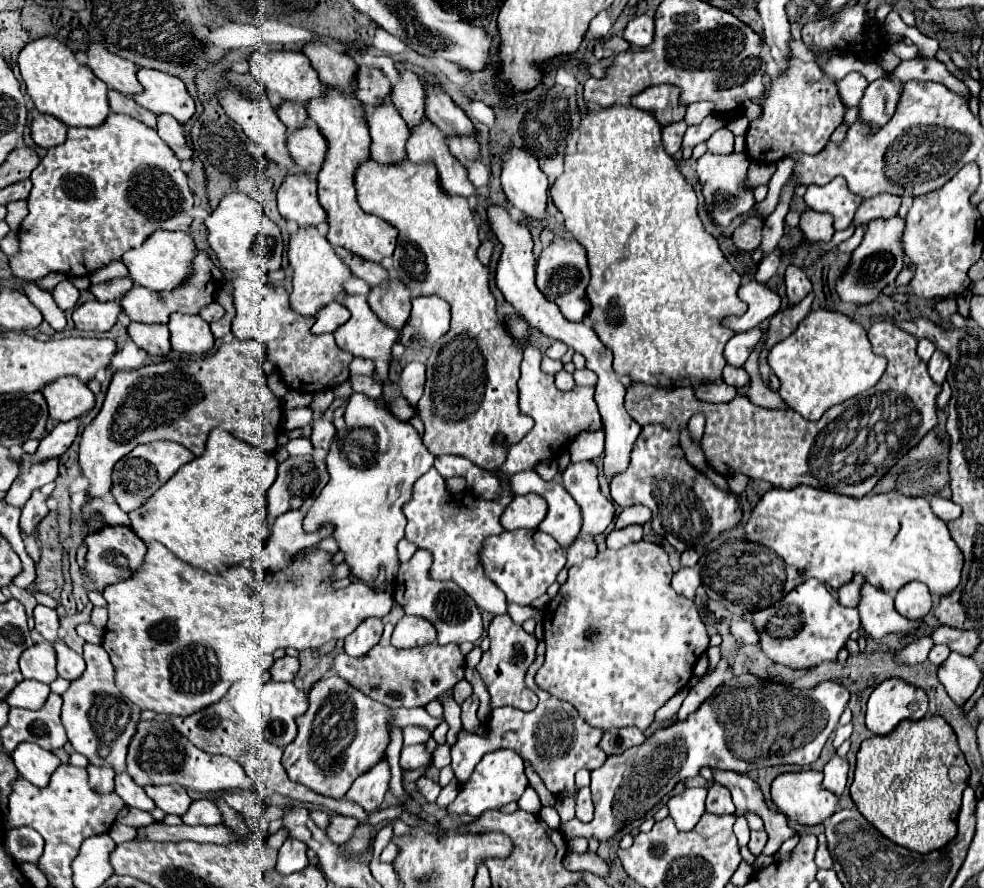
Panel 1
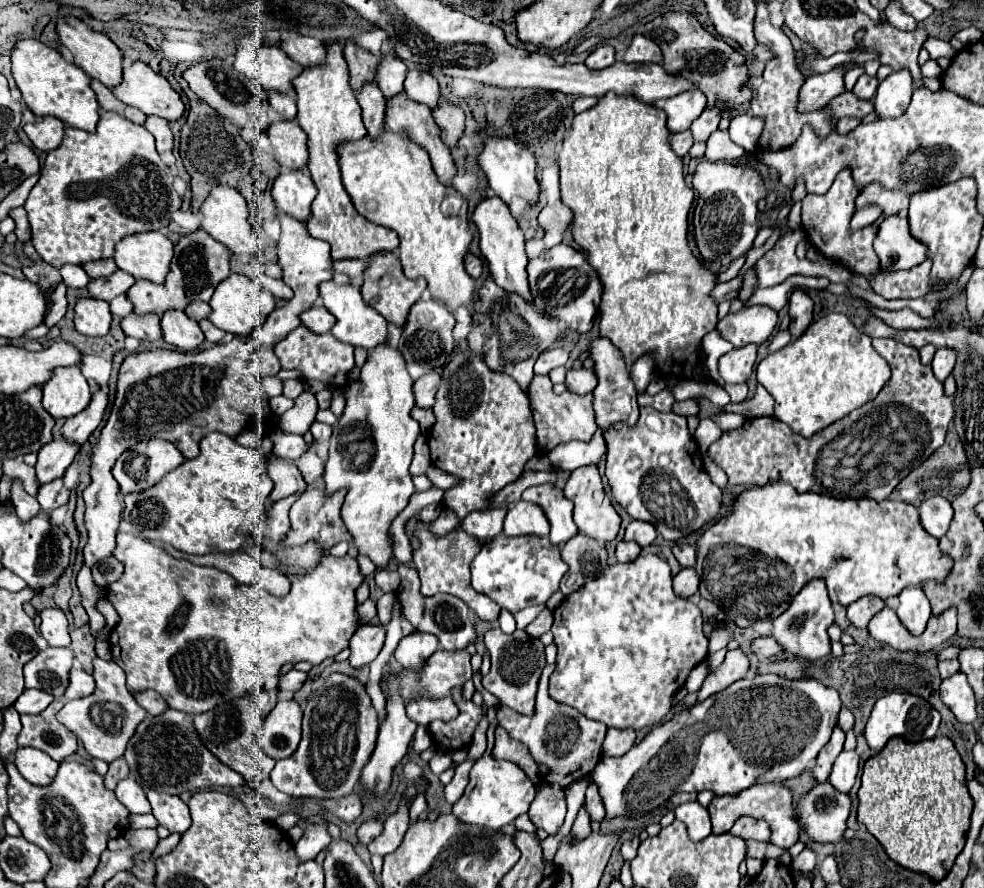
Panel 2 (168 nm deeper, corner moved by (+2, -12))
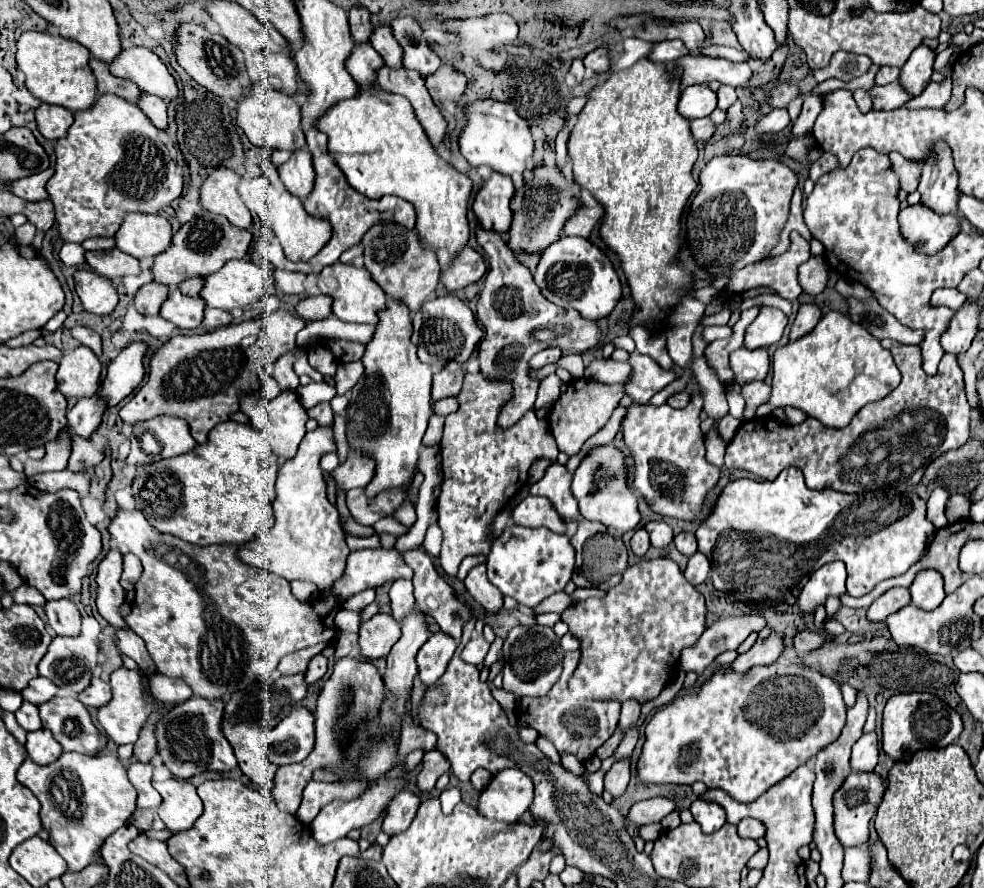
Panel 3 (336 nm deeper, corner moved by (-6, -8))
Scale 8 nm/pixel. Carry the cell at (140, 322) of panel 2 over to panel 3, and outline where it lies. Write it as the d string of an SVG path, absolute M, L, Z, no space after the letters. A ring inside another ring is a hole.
M152 280L152 282L138 288L134 304L140 314L158 314L166 296L168 296L166 284L158 284Z

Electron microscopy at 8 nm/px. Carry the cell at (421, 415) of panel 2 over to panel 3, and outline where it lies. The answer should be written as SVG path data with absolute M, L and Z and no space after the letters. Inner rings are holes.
M448 396L448 398L442 398L434 404L434 414L442 414L442 416L448 416L450 412L458 410L458 398L454 396Z

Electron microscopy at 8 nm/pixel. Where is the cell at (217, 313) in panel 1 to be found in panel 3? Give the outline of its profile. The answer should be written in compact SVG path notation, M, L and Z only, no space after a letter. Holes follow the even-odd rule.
M194 276L194 278L190 278L190 280L182 280L182 284L178 284L178 288L180 288L182 294L198 296L202 284L204 284L204 280L198 280L198 276Z

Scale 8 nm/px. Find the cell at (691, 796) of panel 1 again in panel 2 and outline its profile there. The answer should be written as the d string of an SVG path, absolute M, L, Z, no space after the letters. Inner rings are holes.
M698 802L680 804L674 810L674 814L676 814L676 820L686 824L686 830L688 830L692 842L700 842L702 838L706 838L712 832L708 810L702 808Z

